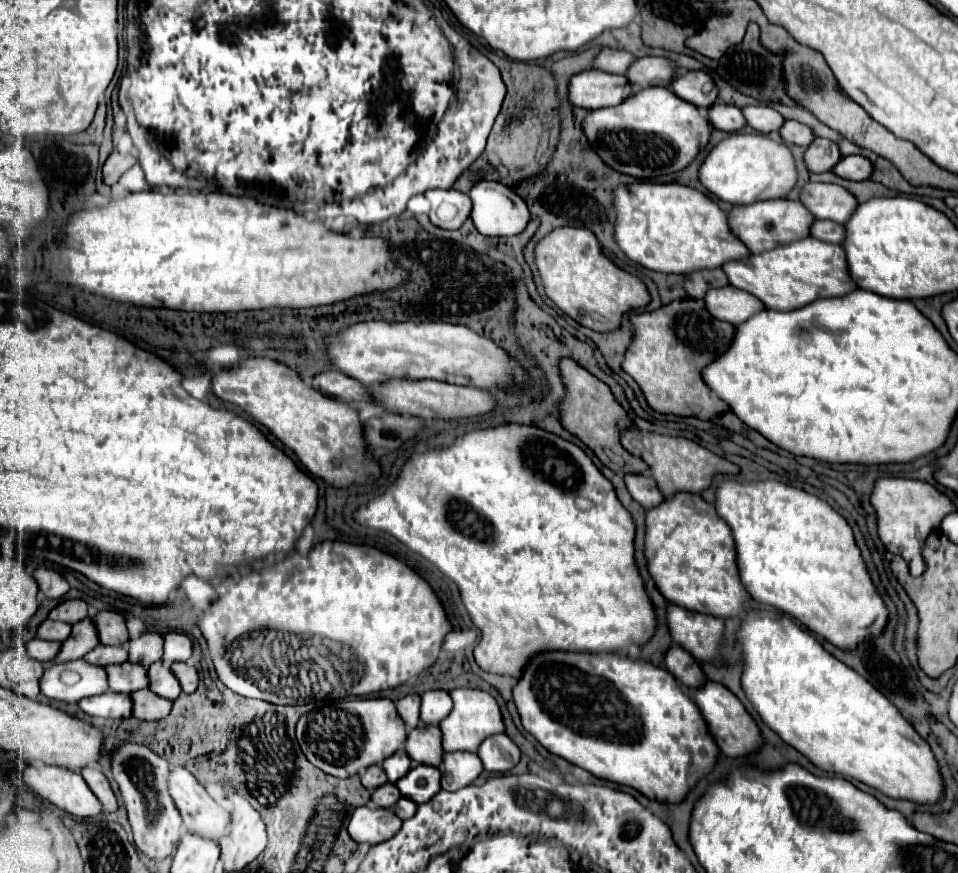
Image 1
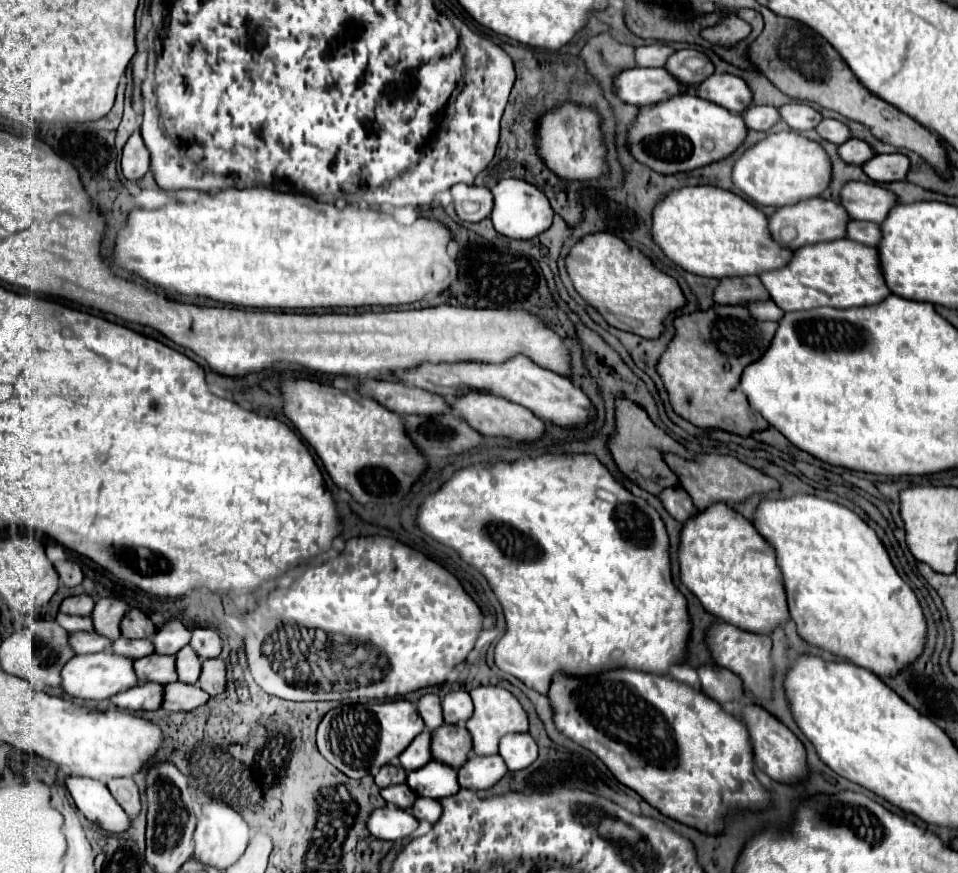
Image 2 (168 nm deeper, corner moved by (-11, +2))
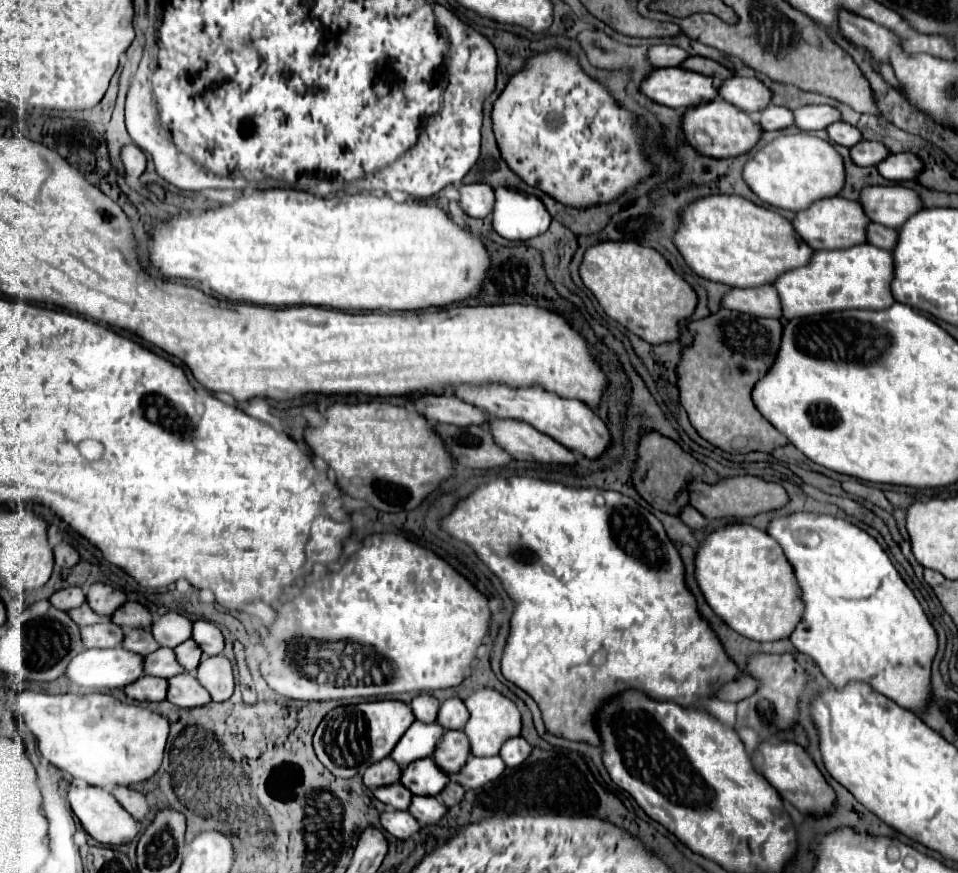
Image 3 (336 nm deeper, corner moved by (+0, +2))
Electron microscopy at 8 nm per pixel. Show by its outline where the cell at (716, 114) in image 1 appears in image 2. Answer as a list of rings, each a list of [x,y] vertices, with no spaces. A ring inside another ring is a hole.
[[[750,106],[744,112],[744,122],[750,130],[770,130],[780,122],[780,112],[774,106]]]

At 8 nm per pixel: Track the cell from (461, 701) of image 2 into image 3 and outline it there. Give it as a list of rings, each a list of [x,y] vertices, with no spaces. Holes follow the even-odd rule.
[[[449,698],[441,702],[437,724],[441,724],[445,730],[461,730],[467,720],[469,720],[469,712],[461,698]]]

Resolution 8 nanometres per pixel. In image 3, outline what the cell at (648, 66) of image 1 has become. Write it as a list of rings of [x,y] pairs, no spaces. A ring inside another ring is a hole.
[[[689,56],[689,58],[685,58],[681,62],[681,68],[691,70],[691,72],[699,72],[699,74],[709,76],[709,78],[717,78],[717,82],[723,82],[725,78],[731,78],[733,76],[725,66],[717,64],[715,60],[703,58],[703,56]]]

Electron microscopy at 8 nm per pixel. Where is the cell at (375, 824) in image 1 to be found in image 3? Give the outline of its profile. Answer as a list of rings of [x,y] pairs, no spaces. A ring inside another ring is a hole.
[[[385,810],[381,814],[381,826],[399,840],[413,836],[419,830],[417,820],[409,812],[401,812],[401,810]]]

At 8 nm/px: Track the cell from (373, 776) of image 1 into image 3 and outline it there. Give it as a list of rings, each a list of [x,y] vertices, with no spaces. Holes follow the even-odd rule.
[[[389,756],[383,758],[381,762],[375,762],[373,766],[369,766],[363,774],[363,784],[371,790],[375,790],[377,786],[385,786],[385,784],[395,784],[401,778],[401,766],[395,764]]]

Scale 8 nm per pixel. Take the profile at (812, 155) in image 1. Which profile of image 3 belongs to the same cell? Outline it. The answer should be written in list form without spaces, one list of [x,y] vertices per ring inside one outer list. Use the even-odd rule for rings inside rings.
[[[859,142],[855,144],[853,148],[849,148],[849,154],[851,154],[851,160],[857,164],[857,166],[875,166],[879,164],[883,158],[887,158],[887,148],[879,142]]]

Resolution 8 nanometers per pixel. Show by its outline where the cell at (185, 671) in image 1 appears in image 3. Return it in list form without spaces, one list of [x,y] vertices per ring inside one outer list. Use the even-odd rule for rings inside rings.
[[[205,656],[197,670],[199,684],[211,694],[211,700],[227,700],[233,694],[233,674],[231,662],[223,656]]]

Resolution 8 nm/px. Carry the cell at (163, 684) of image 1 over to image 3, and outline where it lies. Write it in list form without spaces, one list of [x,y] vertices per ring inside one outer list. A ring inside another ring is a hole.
[[[185,640],[183,644],[179,644],[175,648],[175,656],[177,656],[177,662],[187,670],[187,672],[195,672],[197,666],[199,666],[199,660],[201,660],[201,650],[199,646],[193,642],[193,640]]]

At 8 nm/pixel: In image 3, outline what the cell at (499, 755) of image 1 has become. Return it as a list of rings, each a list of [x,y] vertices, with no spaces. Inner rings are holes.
[[[515,736],[515,738],[509,738],[507,742],[503,742],[503,746],[499,750],[499,756],[505,762],[505,766],[515,768],[521,762],[525,762],[529,752],[531,752],[531,746],[527,744],[527,740],[521,738],[521,736]]]

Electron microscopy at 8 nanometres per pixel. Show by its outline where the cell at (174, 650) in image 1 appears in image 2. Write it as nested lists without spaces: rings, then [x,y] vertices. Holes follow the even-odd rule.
[[[194,628],[190,646],[200,658],[216,658],[222,652],[222,638],[214,628]]]

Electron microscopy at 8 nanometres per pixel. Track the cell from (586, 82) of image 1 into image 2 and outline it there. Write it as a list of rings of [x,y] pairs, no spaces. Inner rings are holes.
[[[630,68],[616,76],[618,96],[634,106],[652,106],[676,94],[688,92],[664,68]]]

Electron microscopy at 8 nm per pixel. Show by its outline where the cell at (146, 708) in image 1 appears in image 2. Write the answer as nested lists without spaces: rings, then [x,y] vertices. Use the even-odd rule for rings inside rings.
[[[176,680],[166,686],[162,708],[174,710],[174,712],[190,712],[190,710],[196,710],[198,706],[202,706],[204,702],[208,702],[208,698],[210,696],[198,684],[188,686],[186,682]]]

